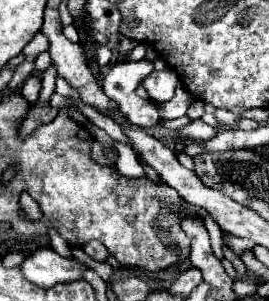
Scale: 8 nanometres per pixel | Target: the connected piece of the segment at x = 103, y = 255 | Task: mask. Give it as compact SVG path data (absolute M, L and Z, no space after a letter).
M88 242L88 244L84 246L84 252L86 252L90 258L98 260L98 262L104 262L104 260L110 256L108 250L106 250L106 246L102 246L100 242Z

